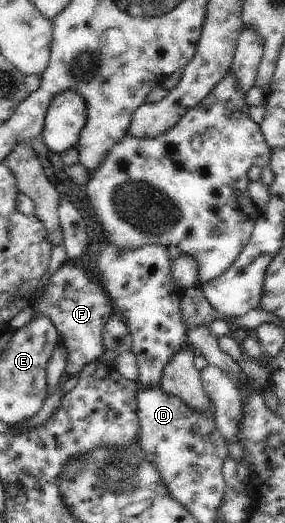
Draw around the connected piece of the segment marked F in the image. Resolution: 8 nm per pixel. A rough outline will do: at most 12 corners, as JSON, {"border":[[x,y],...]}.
{"border":[[67,259],[32,301],[65,343],[64,373],[100,357],[116,315],[100,278]]}

